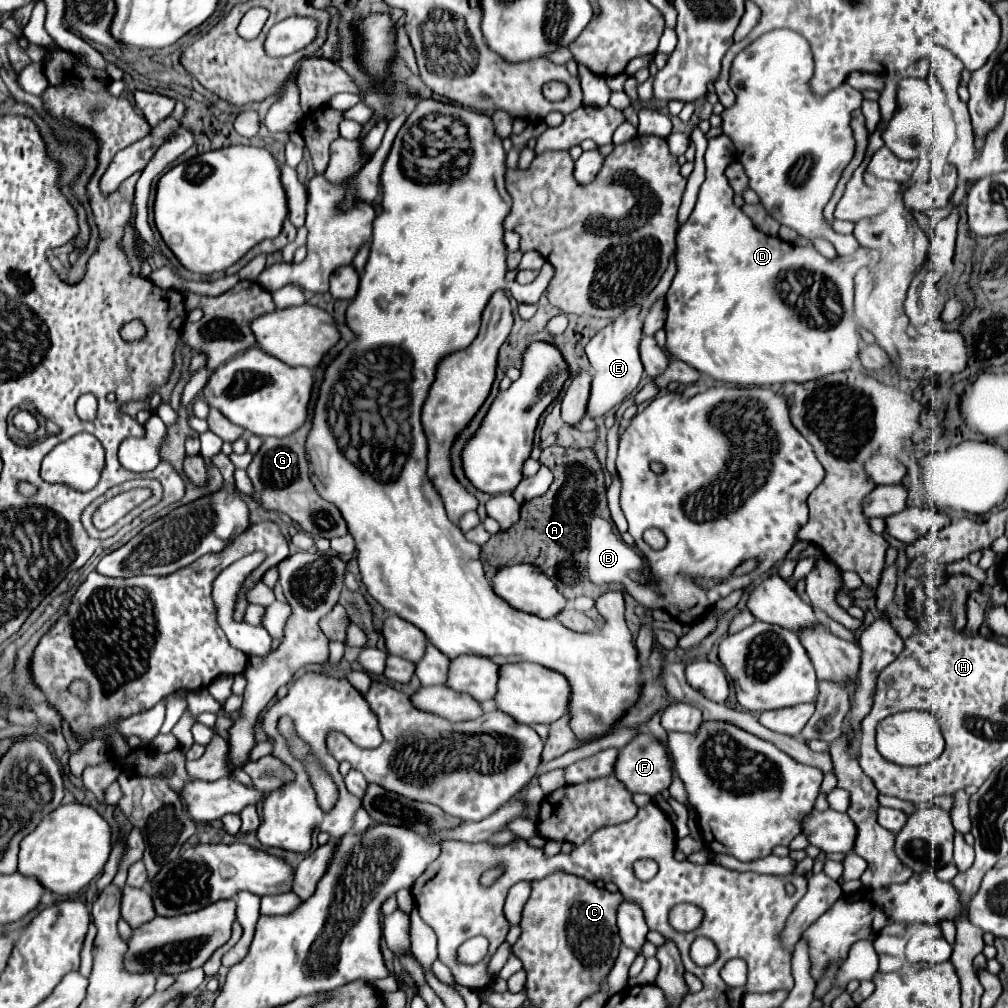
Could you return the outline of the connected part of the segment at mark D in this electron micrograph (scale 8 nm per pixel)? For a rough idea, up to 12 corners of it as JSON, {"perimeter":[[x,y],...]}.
{"perimeter":[[728,136],[678,230],[666,348],[732,384],[858,366],[854,276],[732,202]]}

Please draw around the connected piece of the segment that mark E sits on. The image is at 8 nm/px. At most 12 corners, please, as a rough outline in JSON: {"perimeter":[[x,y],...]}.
{"perimeter":[[630,308],[588,342],[588,412],[602,418],[638,386],[642,316]]}

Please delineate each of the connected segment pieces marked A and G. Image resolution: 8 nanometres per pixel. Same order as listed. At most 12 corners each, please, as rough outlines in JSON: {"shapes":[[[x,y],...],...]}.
{"shapes":[[[548,446],[554,482],[482,546],[492,568],[534,564],[564,598],[598,598],[586,530],[608,514],[592,448]],[[310,420],[264,438],[248,466],[254,498],[314,538],[348,534],[310,480]]]}

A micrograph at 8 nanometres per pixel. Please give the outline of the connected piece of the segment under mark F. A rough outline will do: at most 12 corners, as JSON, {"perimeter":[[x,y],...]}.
{"perimeter":[[640,732],[614,764],[632,792],[672,782],[664,746]]}

